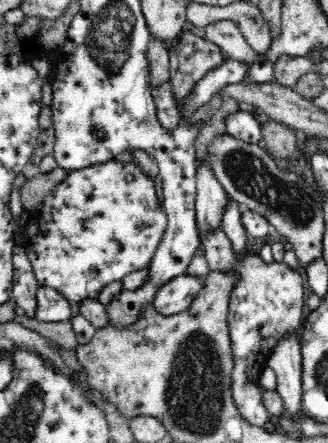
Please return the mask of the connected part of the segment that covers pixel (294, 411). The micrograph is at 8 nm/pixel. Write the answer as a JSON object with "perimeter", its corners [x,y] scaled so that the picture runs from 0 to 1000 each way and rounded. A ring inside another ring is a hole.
{"perimeter":[[[902,752],[848,770],[811,824],[838,837],[845,885],[860,894],[878,935],[905,944],[924,932],[921,914],[921,817],[915,770]]]}

